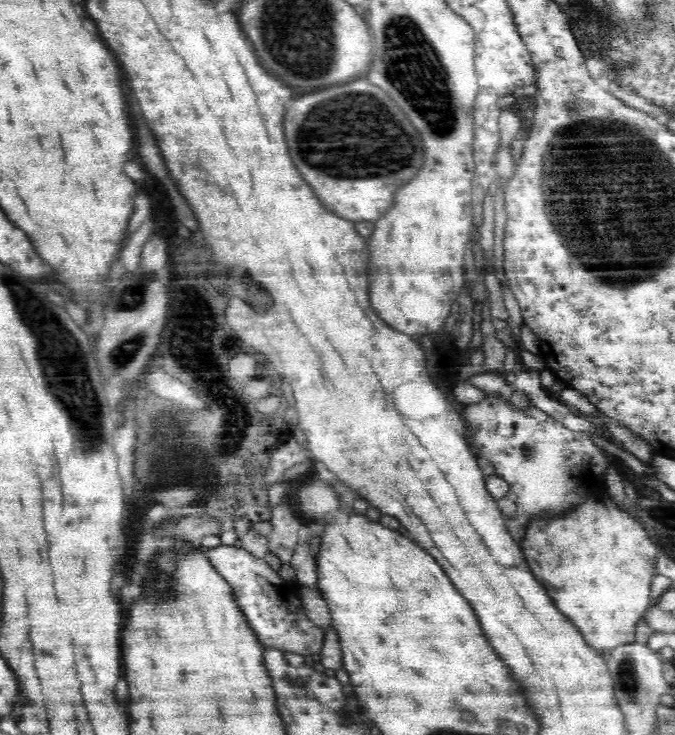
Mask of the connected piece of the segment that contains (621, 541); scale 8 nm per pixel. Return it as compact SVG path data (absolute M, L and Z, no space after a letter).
M586 496L582 500L586 502L554 520L542 520L540 515L536 516L538 520L530 517L522 552L530 562L534 578L538 582L542 580L542 586L546 586L554 604L581 630L585 641L602 652L636 640L636 624L648 608L652 577L657 575L654 562L659 548L648 538L644 525L634 522L634 518L616 508L609 496Z

